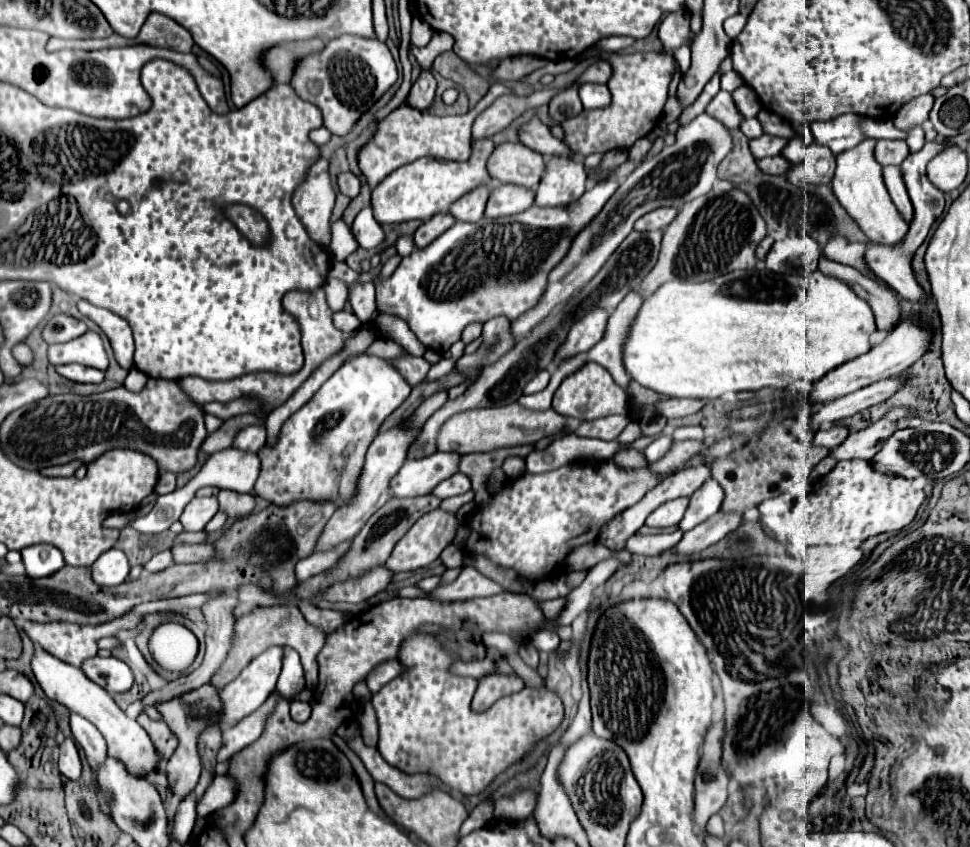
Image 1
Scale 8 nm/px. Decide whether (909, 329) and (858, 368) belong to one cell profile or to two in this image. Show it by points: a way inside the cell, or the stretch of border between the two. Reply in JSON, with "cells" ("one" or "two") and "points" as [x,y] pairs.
{"cells":"one","points":[[880,367]]}

